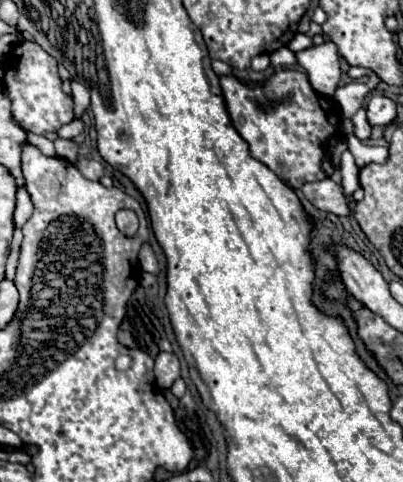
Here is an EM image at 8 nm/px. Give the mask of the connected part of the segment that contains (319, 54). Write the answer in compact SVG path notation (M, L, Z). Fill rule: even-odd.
M323 43L319 47L309 47L305 51L295 53L297 63L309 73L309 81L313 89L321 95L331 97L337 89L337 81L341 75L339 55L335 43Z

